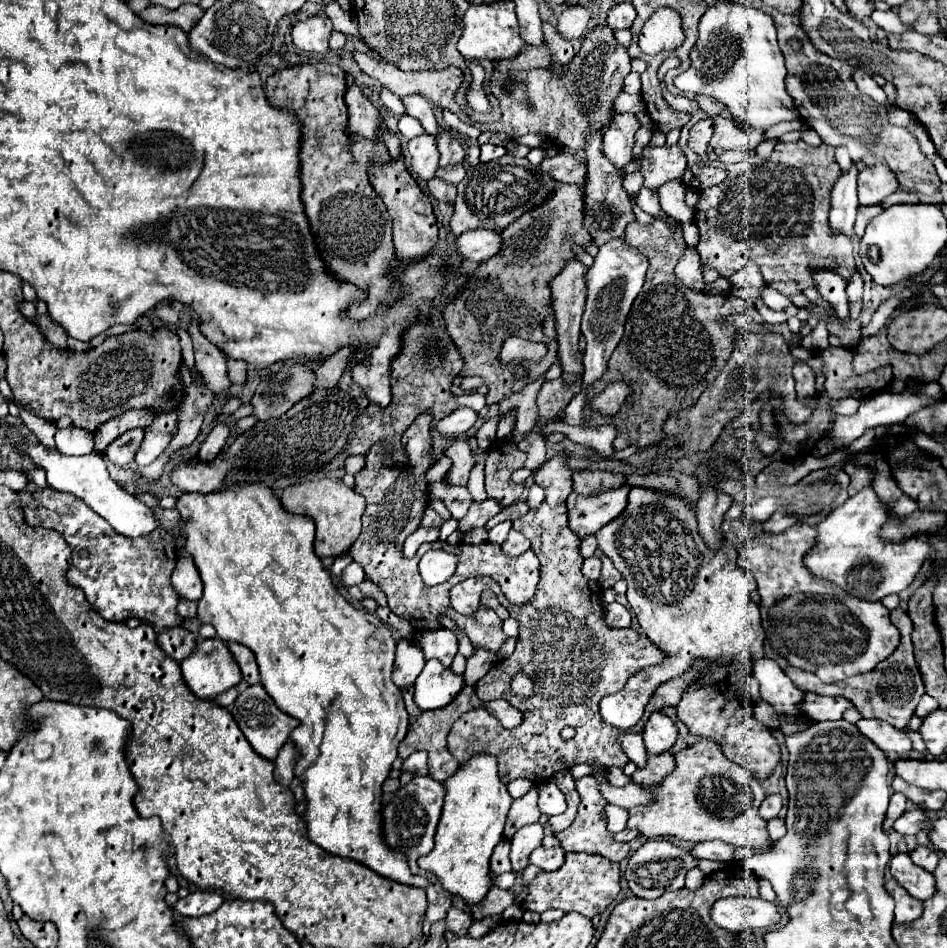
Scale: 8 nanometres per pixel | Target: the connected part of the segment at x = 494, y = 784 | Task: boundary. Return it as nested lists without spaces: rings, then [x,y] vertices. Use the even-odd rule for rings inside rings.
[[[491,754],[471,756],[441,784],[447,792],[443,798],[441,820],[437,824],[435,848],[425,858],[419,858],[417,864],[419,868],[433,872],[449,894],[461,896],[471,906],[481,902],[491,886],[489,858],[497,842],[503,838],[503,826],[513,798],[499,780],[499,762]]]

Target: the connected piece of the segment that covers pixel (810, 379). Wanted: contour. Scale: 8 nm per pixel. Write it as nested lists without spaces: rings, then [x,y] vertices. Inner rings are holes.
[[[797,360],[793,366],[793,378],[795,378],[797,400],[801,404],[807,404],[807,400],[815,394],[815,372],[805,362]]]

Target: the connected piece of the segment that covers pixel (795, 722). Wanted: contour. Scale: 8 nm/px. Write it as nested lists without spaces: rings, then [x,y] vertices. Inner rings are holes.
[[[759,658],[751,666],[751,676],[759,680],[759,692],[765,702],[769,702],[779,718],[783,734],[793,734],[809,728],[809,722],[799,712],[803,692],[785,676],[779,664],[771,658]]]

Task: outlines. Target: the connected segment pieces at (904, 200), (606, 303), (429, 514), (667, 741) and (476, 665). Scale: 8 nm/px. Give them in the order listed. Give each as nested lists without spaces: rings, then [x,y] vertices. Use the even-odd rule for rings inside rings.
[[[897,190],[891,196],[887,196],[887,200],[883,200],[879,206],[881,208],[889,208],[889,206],[895,206],[895,204],[913,204],[913,202],[919,202],[919,196],[915,192]]]
[[[615,238],[599,248],[599,254],[595,256],[593,266],[587,270],[585,280],[587,280],[587,304],[585,304],[585,314],[581,322],[581,332],[587,338],[587,348],[583,356],[583,386],[581,392],[575,394],[575,398],[569,402],[569,406],[563,410],[563,420],[571,426],[581,426],[587,428],[587,420],[583,416],[585,404],[587,404],[587,388],[603,376],[607,370],[607,360],[619,340],[623,338],[623,328],[627,320],[627,312],[631,310],[631,304],[635,296],[643,288],[647,272],[647,260],[643,254],[639,254],[635,248],[627,246],[621,238]]]
[[[425,510],[423,518],[421,518],[421,526],[423,526],[423,528],[441,528],[443,522],[445,522],[445,520],[443,520],[435,510]]]
[[[653,712],[645,724],[643,738],[647,752],[651,754],[667,752],[677,740],[677,726],[663,712]]]
[[[477,648],[477,650],[473,652],[473,656],[467,658],[467,668],[465,668],[465,674],[463,674],[465,684],[475,686],[477,680],[483,678],[483,676],[489,672],[489,668],[491,668],[497,660],[499,660],[497,654],[487,652],[485,648]]]

